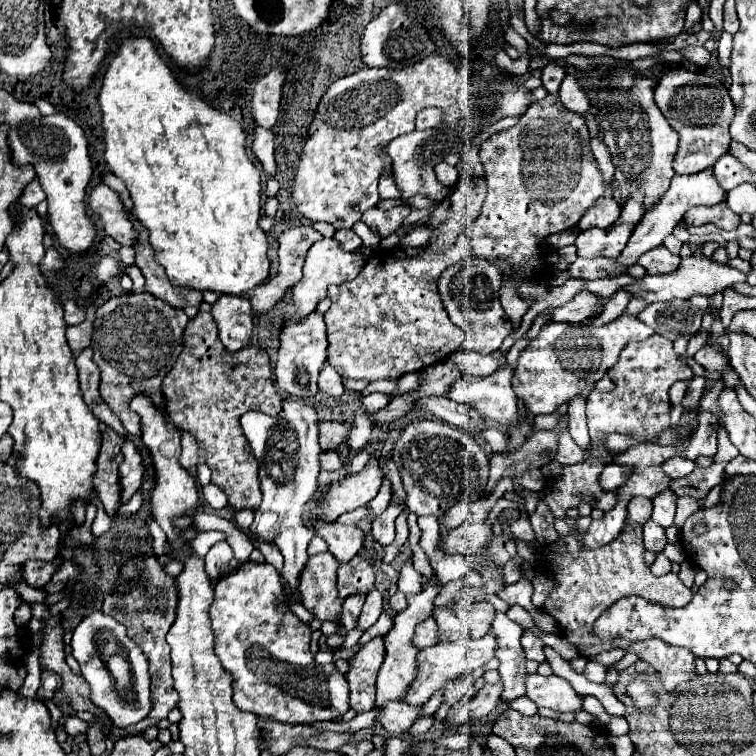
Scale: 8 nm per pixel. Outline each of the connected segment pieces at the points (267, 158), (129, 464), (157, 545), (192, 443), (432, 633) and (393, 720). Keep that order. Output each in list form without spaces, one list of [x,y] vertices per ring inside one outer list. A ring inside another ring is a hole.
[[[255,127],[255,141],[253,141],[253,153],[263,163],[263,169],[267,175],[275,175],[275,159],[273,159],[273,143],[275,135],[271,129]]]
[[[131,441],[123,445],[123,463],[119,465],[119,485],[121,485],[121,505],[127,503],[133,493],[139,489],[139,481],[143,477],[143,467],[141,467],[141,457],[139,451]]]
[[[154,521],[149,524],[149,532],[152,536],[152,553],[155,556],[167,554],[167,537],[163,530]]]
[[[183,431],[183,439],[181,439],[181,445],[183,445],[183,453],[179,457],[181,465],[185,469],[195,469],[201,461],[201,453],[199,453],[199,443],[193,439],[193,435],[185,433]]]
[[[433,617],[425,619],[421,625],[417,625],[417,631],[415,631],[415,639],[413,643],[423,649],[423,647],[429,647],[429,645],[435,645],[441,641],[441,635],[439,635],[439,627],[437,627],[437,621]]]
[[[391,701],[379,711],[379,721],[393,735],[407,733],[419,719],[421,709],[421,705],[409,705],[407,701]]]

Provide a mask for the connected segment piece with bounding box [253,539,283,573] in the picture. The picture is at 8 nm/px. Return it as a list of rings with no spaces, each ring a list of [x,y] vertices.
[[[253,539],[253,545],[265,555],[265,559],[275,567],[275,569],[279,569],[279,573],[281,573],[281,569],[283,569],[283,559],[281,559],[281,551],[277,551],[277,547],[273,547],[273,545],[269,545],[269,543],[261,543],[261,541],[257,541],[257,539]]]

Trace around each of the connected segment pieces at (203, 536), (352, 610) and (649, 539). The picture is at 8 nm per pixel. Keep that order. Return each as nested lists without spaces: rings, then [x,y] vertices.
[[[219,531],[199,532],[191,545],[196,555],[204,559],[210,548],[222,540],[225,540],[225,535]]]
[[[355,593],[355,595],[349,595],[345,601],[343,601],[343,609],[341,609],[341,621],[343,621],[343,627],[347,631],[355,629],[355,623],[357,623],[357,617],[361,613],[361,607],[365,603],[365,593]]]
[[[649,519],[643,527],[645,533],[645,549],[647,551],[655,551],[661,553],[663,547],[667,545],[667,537],[665,537],[665,529],[661,525],[657,525],[653,519]]]

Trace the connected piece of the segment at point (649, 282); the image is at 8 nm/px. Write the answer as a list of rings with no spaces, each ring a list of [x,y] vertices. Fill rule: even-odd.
[[[685,257],[681,259],[681,267],[669,275],[645,275],[639,283],[633,283],[629,287],[625,287],[631,295],[635,297],[643,297],[647,299],[649,303],[655,303],[655,301],[669,301],[673,297],[677,299],[689,299],[691,295],[705,295],[705,297],[713,297],[715,293],[739,283],[739,281],[745,281],[745,273],[741,273],[739,269],[731,267],[731,265],[725,265],[725,263],[717,263],[709,257]]]

